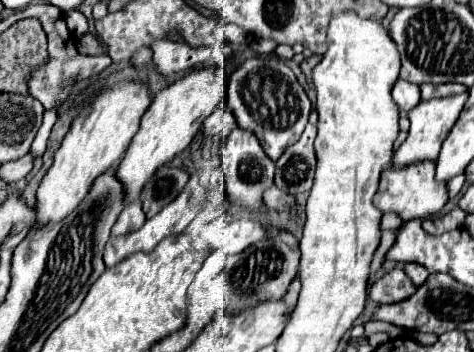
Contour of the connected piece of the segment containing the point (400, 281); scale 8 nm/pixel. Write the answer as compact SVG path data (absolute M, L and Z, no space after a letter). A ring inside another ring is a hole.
M393 268L381 276L369 290L369 298L377 304L393 304L411 296L417 288L411 284L409 276L401 268Z

